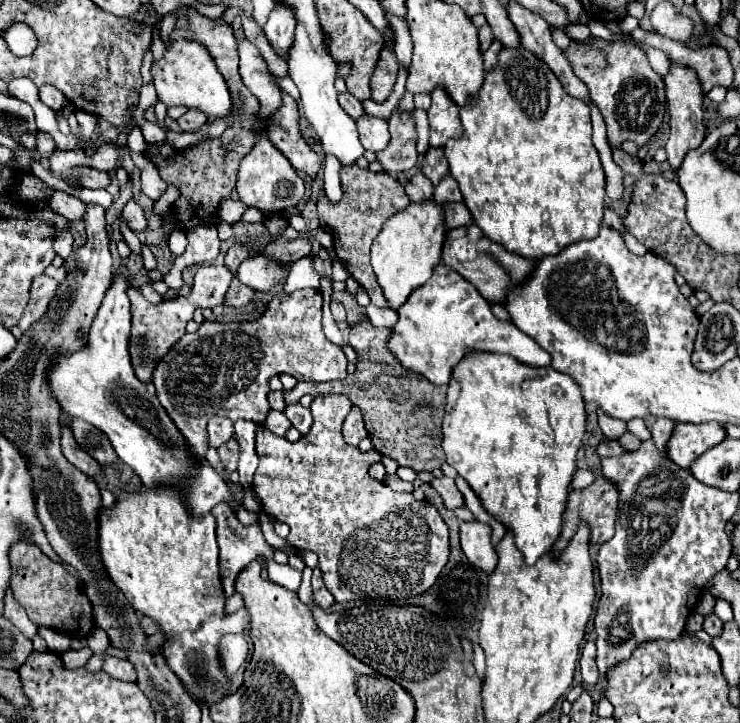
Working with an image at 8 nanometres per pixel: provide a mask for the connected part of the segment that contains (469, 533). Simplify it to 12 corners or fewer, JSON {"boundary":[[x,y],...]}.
{"boundary":[[461,521],[465,557],[485,573],[497,565],[491,527]]}

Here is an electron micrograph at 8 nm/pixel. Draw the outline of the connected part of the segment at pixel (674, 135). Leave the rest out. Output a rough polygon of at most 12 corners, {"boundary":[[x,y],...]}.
{"boundary":[[695,71],[665,77],[671,169],[705,139],[703,91]]}

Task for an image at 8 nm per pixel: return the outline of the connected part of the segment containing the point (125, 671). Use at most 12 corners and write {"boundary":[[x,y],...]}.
{"boundary":[[105,659],[103,669],[115,679],[135,681],[129,661]]}

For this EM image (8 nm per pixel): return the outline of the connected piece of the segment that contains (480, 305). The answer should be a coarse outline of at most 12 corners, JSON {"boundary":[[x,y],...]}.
{"boundary":[[435,267],[387,339],[403,369],[449,385],[469,349],[529,367],[551,355]]}

